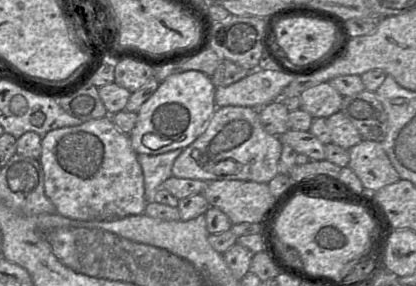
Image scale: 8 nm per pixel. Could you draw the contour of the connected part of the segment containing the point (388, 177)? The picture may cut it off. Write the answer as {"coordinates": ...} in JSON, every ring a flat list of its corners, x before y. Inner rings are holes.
{"coordinates":[[362,139,352,146,348,167,360,179,364,189,372,193,400,179,381,142]]}

